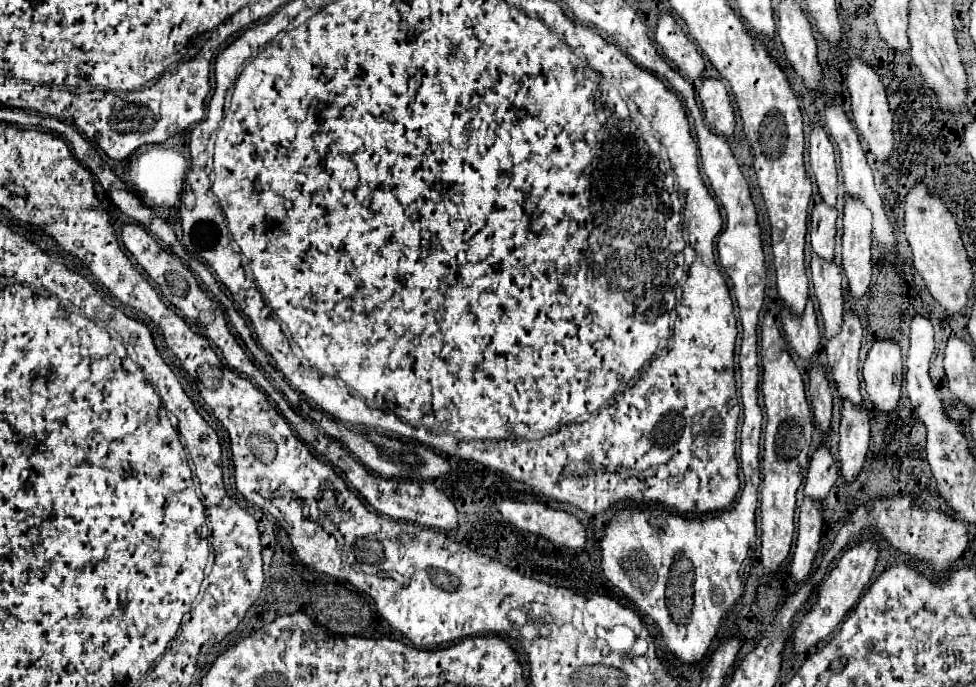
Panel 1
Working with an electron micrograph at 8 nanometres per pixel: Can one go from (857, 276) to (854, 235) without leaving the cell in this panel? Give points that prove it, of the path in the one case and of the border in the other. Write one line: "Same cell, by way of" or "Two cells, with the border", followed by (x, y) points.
Same cell, by way of (859, 256)

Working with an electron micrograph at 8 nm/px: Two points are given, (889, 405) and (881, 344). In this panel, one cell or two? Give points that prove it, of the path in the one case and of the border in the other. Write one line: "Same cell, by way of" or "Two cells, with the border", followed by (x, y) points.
Same cell, by way of (880, 375)

